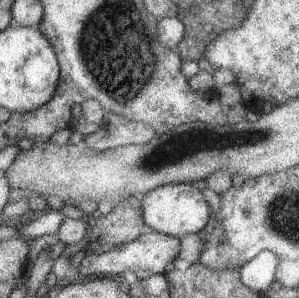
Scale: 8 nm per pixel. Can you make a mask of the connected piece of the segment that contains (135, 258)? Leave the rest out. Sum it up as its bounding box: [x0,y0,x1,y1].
[78,230,180,279]

